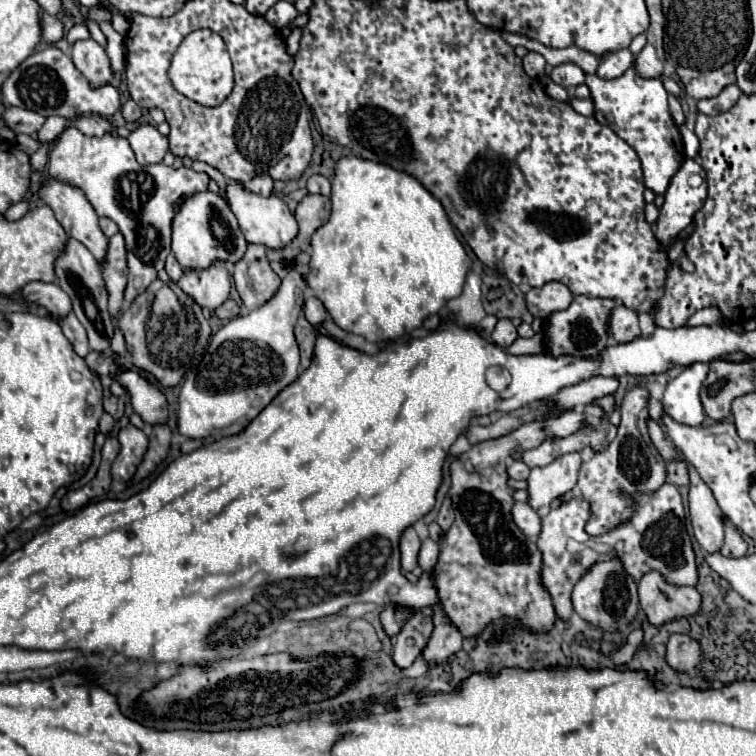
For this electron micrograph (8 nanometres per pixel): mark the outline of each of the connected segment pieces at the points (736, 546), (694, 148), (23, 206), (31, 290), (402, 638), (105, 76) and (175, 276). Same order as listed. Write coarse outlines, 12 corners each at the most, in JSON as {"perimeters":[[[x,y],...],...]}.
{"perimeters":[[[733,526],[725,528],[721,554],[741,558],[747,542]],[[683,124],[683,138],[685,154],[689,158],[697,158],[699,154],[699,140],[695,132]],[[19,200],[5,212],[7,220],[19,220],[29,210],[27,200]],[[29,282],[27,302],[55,316],[71,312],[71,298],[53,282]],[[415,612],[397,636],[393,662],[407,668],[425,648],[433,620]],[[77,40],[71,58],[91,86],[119,86],[105,48]],[[167,256],[165,270],[173,282],[181,278],[179,262]]]}

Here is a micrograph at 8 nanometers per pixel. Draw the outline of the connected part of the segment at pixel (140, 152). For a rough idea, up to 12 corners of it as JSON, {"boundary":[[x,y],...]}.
{"boundary":[[139,124],[127,138],[141,164],[157,164],[169,150],[167,136]]}

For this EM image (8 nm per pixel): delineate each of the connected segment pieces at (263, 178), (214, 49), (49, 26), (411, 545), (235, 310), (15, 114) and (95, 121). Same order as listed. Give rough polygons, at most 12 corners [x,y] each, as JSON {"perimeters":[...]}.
{"perimeters":[[[257,174],[245,184],[261,196],[273,194],[273,178]],[[191,32],[169,78],[187,98],[219,106],[233,90],[227,46]],[[43,14],[41,42],[53,44],[65,34],[63,24]],[[413,526],[403,530],[399,540],[401,566],[417,568],[421,540]],[[229,298],[215,310],[221,320],[235,318],[241,308]],[[5,108],[15,134],[35,134],[45,118],[33,110]],[[99,114],[79,116],[73,122],[87,136],[111,132],[109,120]]]}

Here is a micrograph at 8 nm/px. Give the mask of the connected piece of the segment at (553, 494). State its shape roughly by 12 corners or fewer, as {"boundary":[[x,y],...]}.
{"boundary":[[565,454],[527,478],[539,510],[577,482],[581,454]]}

